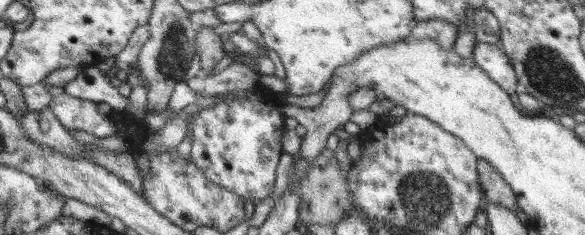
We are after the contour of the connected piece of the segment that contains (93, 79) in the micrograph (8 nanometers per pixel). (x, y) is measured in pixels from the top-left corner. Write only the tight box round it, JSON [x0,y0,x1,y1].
[63,64,130,112]

